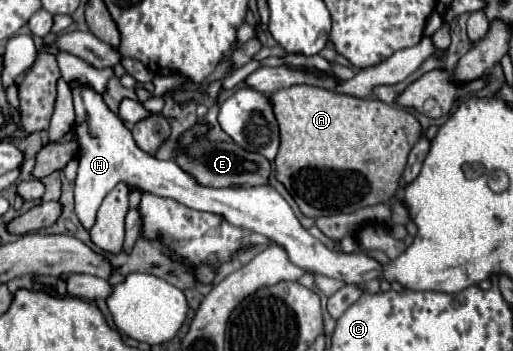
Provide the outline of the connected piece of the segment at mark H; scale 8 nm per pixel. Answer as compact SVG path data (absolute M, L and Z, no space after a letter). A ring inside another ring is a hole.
M70 82L70 90L74 98L74 110L76 110L74 130L76 130L76 142L78 142L78 176L74 184L74 200L76 200L76 214L86 230L94 226L94 214L102 204L102 198L118 182L132 182L132 186L138 186L146 192L174 198L176 202L194 210L220 214L238 228L248 228L252 232L268 236L270 240L286 248L290 260L296 266L308 272L336 278L348 284L364 284L374 278L380 278L382 264L370 258L364 250L334 252L334 250L328 250L320 240L310 236L310 232L294 216L288 202L272 186L254 186L254 188L202 186L188 172L184 172L174 160L168 160L168 162L158 160L152 154L140 150L132 138L132 132L106 106L102 94L78 82Z

